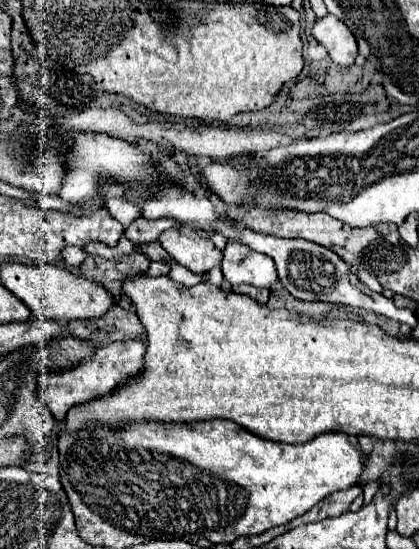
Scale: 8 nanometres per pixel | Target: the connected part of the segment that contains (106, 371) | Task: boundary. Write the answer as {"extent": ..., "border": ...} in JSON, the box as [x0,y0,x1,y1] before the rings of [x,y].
{"extent":[40,339,146,419],"border":[[[128,339],[128,341],[114,341],[106,347],[96,349],[96,355],[86,361],[80,367],[74,367],[72,371],[56,373],[56,375],[46,375],[42,379],[42,389],[40,389],[40,399],[54,411],[56,419],[64,419],[66,411],[78,403],[84,403],[88,399],[100,397],[128,381],[132,375],[142,371],[142,357],[146,351],[146,343],[142,339]]]}

